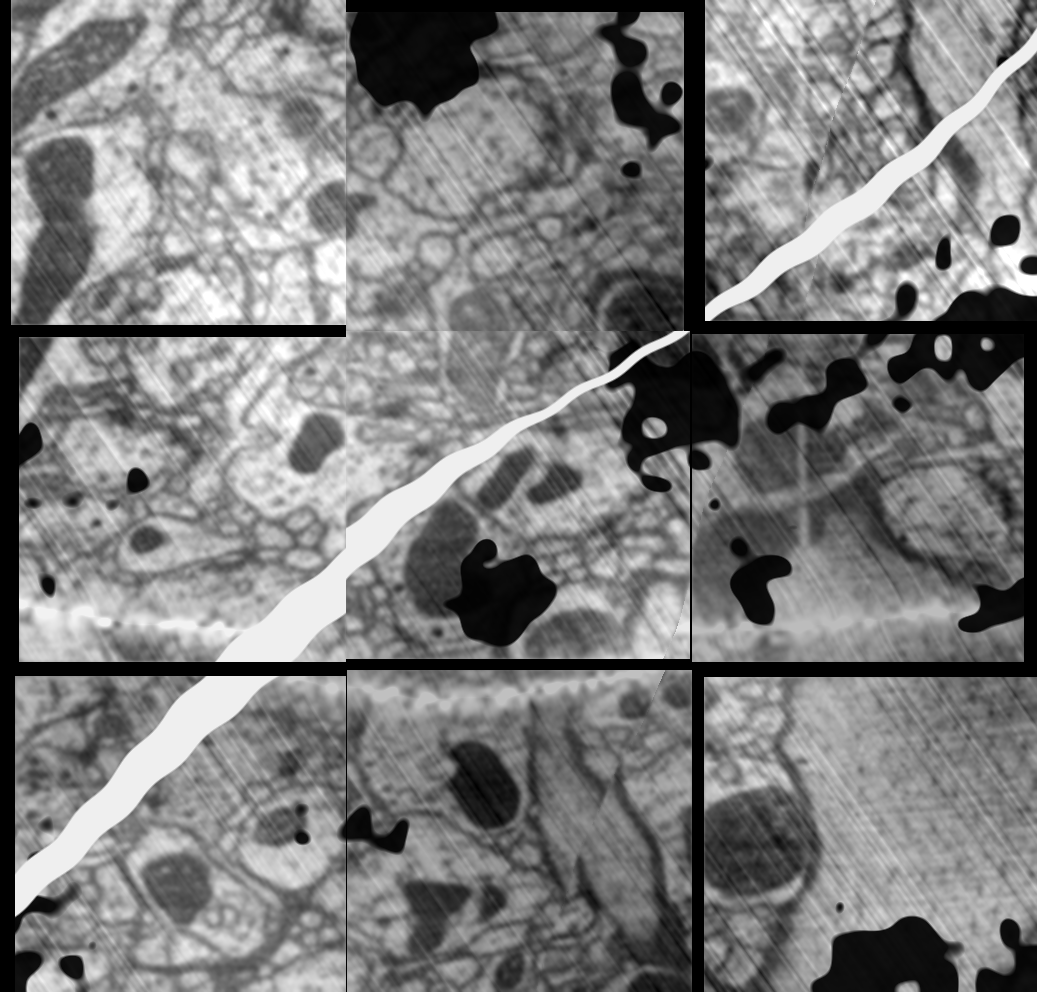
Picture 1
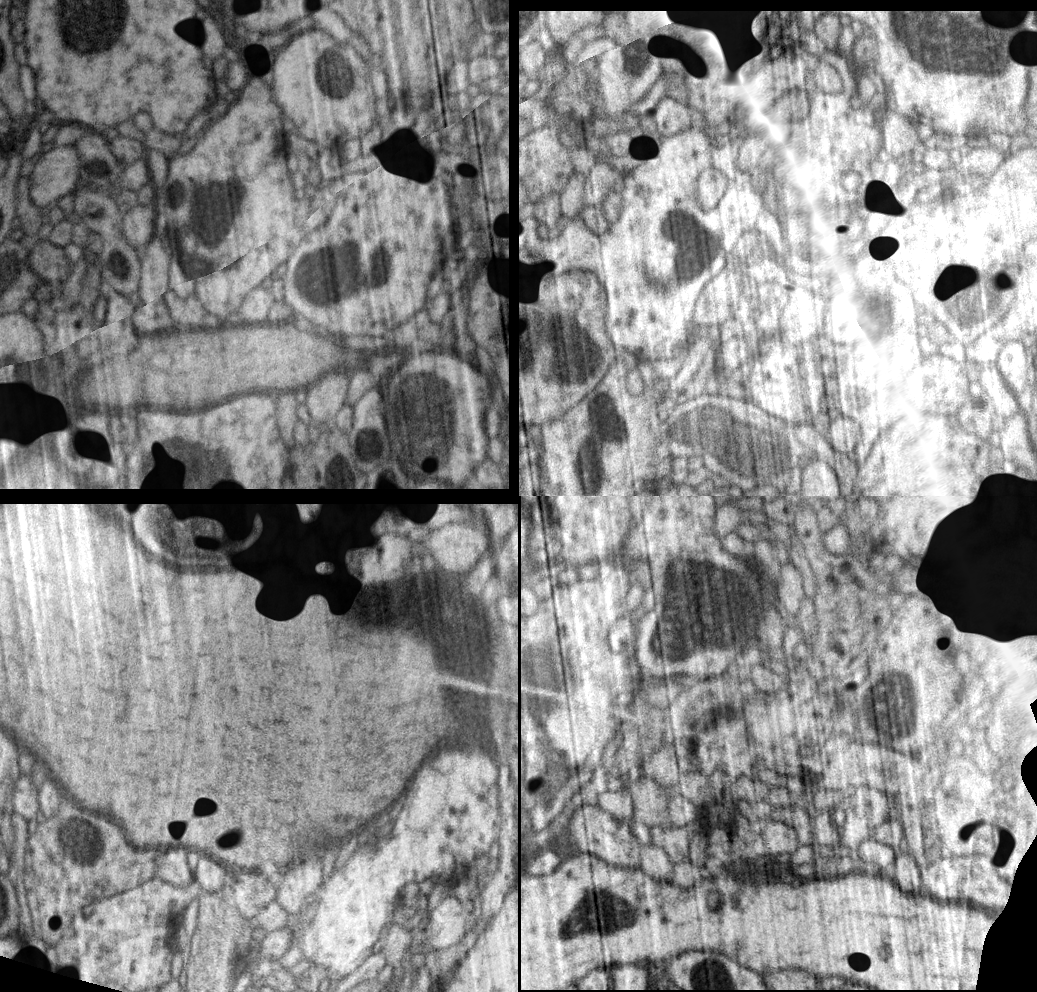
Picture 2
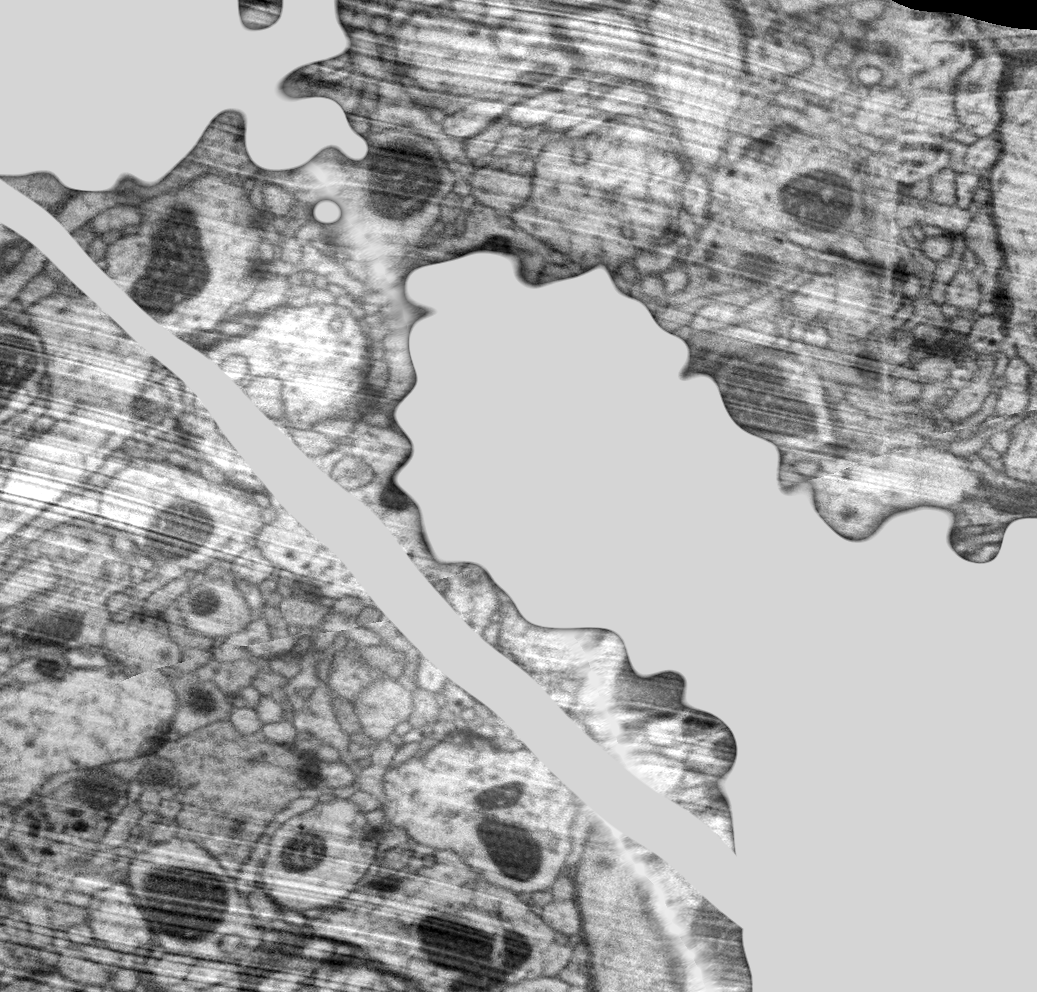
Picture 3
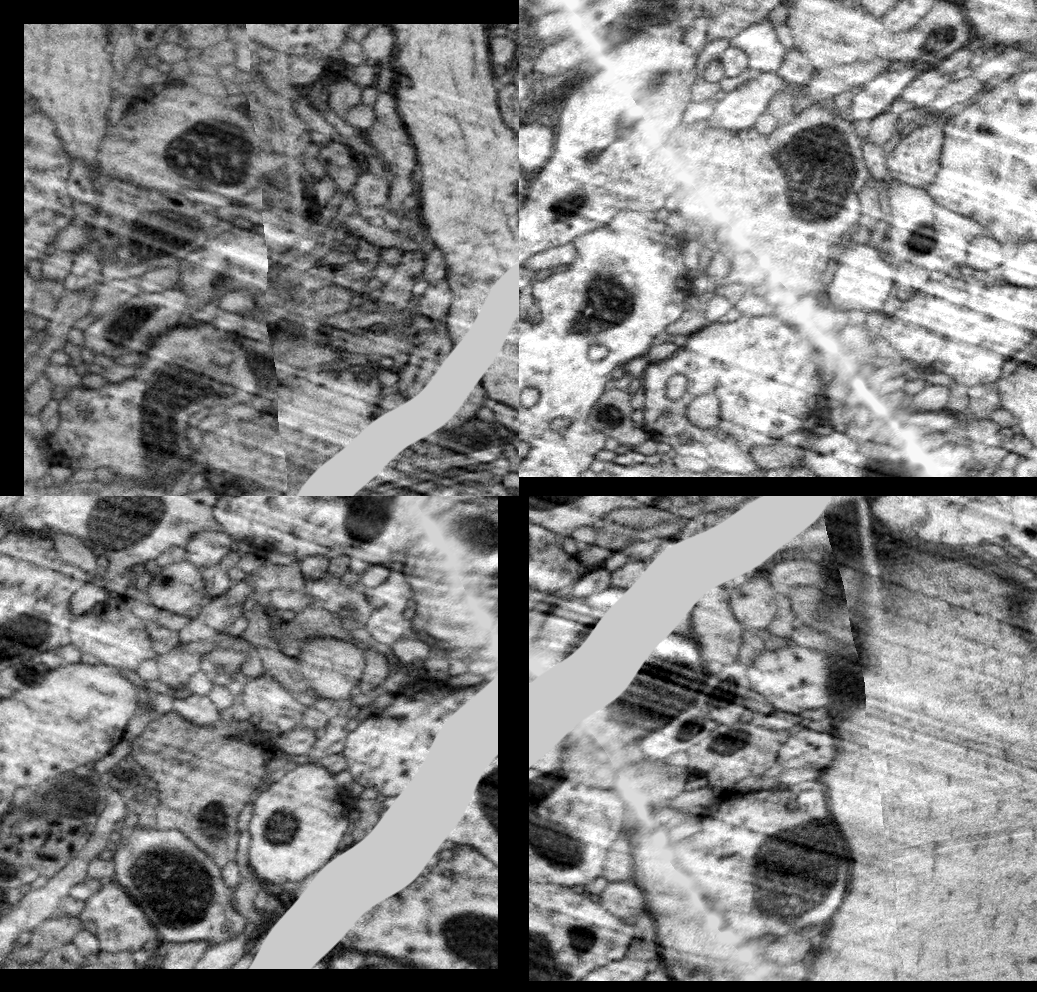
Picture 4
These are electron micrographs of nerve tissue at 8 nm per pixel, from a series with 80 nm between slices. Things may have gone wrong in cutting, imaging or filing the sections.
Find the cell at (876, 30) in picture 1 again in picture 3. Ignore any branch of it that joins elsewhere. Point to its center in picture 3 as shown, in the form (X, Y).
(982, 155)

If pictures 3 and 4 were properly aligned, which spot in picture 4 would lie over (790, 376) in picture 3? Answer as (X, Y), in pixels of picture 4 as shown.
(215, 339)

